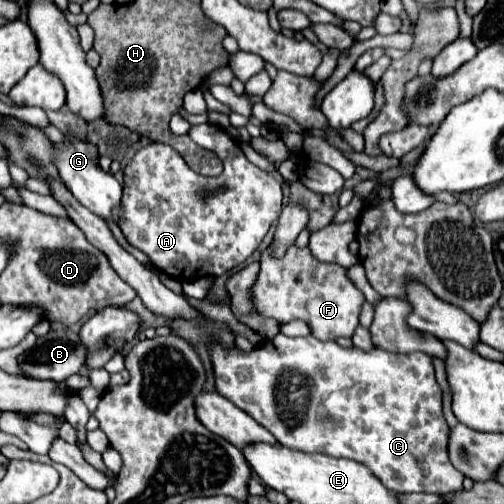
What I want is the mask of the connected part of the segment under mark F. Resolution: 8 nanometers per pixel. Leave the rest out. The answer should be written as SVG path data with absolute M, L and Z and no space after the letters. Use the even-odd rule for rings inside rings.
M291 244L283 258L271 254L273 246L265 248L261 254L261 272L253 286L253 304L259 314L279 320L285 324L289 320L305 320L319 340L351 338L359 324L361 304L365 296L349 280L345 268L331 262L317 260L309 248L297 248Z

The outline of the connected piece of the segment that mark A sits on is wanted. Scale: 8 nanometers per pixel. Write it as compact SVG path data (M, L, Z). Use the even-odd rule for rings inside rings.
M207 122L193 126L189 136L221 158L223 172L219 176L201 176L189 170L187 162L169 144L149 142L125 166L123 196L113 214L125 240L149 256L155 268L179 282L223 276L243 264L257 250L283 208L279 182L251 164L225 128ZM219 188L225 188L225 192L203 198L203 192Z

